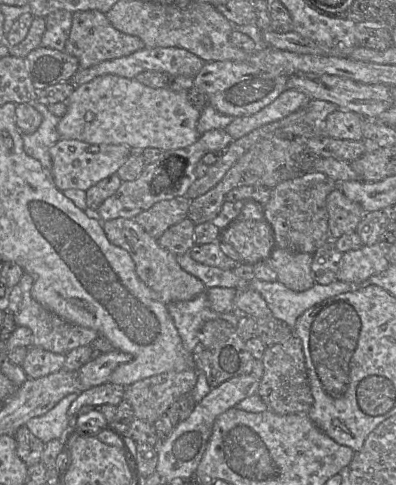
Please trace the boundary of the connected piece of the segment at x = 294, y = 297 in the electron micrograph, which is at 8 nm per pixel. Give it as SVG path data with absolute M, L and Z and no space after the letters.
M253 279L249 285L262 295L273 316L287 323L293 330L298 317L308 308L330 297L358 289L351 282L338 280L327 285L315 283L302 292L293 291L277 280L266 282Z

